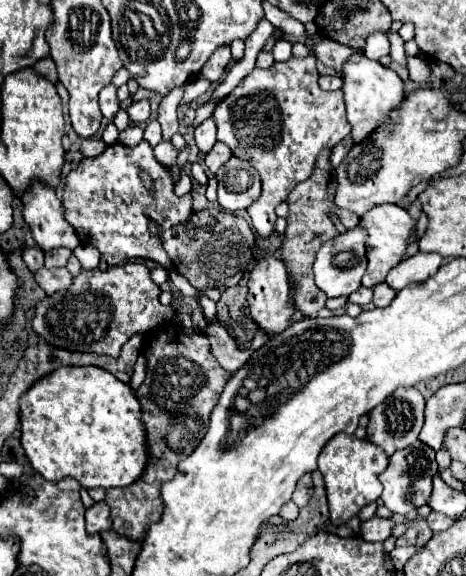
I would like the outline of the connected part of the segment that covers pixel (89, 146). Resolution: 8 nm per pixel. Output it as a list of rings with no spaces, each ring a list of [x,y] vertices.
[[[88,138],[88,140],[84,140],[84,142],[82,142],[82,146],[80,146],[80,152],[82,152],[86,158],[92,158],[92,156],[98,156],[98,152],[100,152],[100,150],[104,150],[104,148],[106,148],[104,140]]]

